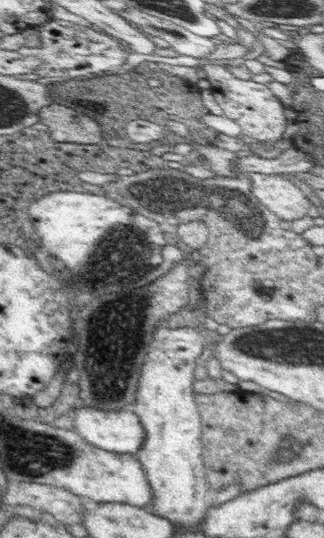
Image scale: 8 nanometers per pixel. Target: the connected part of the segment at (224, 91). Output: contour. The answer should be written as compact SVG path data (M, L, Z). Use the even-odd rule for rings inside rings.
M206 64L203 66L206 79L210 83L210 91L214 99L223 110L223 115L239 124L242 129L242 137L257 139L258 142L273 145L283 139L283 133L291 115L265 84L259 84L252 80L245 81L235 77L224 65Z

